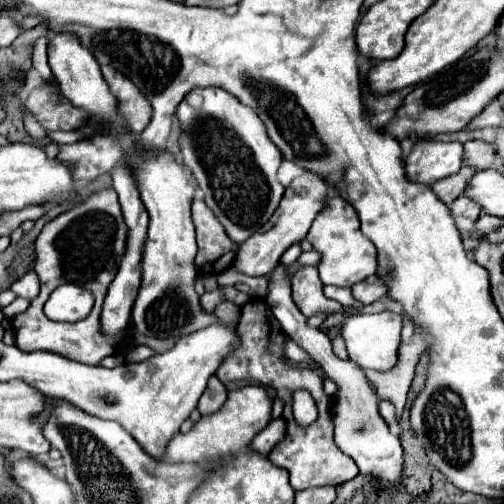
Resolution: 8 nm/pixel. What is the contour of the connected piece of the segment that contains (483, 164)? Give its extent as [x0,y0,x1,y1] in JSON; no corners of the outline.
[464,141,496,171]

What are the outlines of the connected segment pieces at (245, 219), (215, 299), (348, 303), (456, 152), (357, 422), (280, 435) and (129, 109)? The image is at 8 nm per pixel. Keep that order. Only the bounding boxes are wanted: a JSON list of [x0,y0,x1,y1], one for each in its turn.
[[176,87,284,245],[202,287,226,311],[328,285,362,307],[406,139,462,185],[266,265,402,491],[252,417,286,455],[102,65,152,133]]

